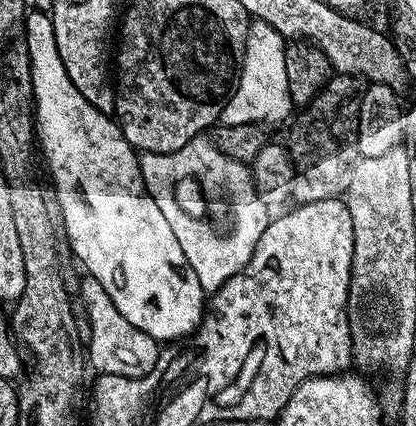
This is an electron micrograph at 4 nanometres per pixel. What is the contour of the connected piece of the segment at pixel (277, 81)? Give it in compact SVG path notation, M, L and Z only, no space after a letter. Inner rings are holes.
M251 21L250 31L246 37L246 55L242 61L242 72L237 86L234 88L240 101L236 104L238 124L257 122L271 124L286 118L292 111L292 103L288 96L288 72L284 72L284 52L286 42L281 34L272 29L266 22Z

